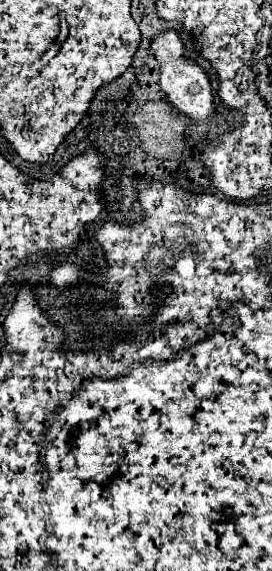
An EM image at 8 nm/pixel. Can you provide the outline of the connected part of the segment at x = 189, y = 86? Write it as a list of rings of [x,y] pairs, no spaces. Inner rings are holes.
[[[175,30],[157,34],[151,44],[151,54],[155,54],[155,58],[159,60],[159,70],[161,70],[159,86],[175,108],[179,108],[187,118],[193,118],[193,120],[207,120],[207,118],[215,116],[209,76],[203,72],[203,68],[199,64],[193,64],[191,60],[187,60],[183,56],[183,42]]]

